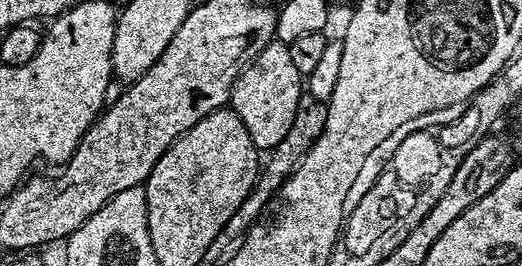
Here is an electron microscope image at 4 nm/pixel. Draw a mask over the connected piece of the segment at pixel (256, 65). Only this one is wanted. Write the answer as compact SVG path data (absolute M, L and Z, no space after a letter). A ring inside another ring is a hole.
M275 38L238 75L230 91L228 104L240 122L244 122L244 130L248 130L248 138L252 138L255 148L269 150L280 146L288 130L292 130L292 118L296 118L298 103L303 94L304 77L292 62L290 46L281 44Z

